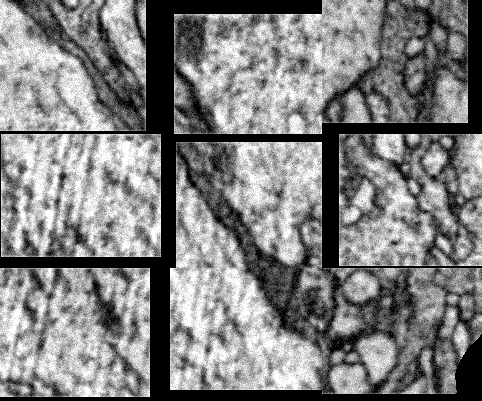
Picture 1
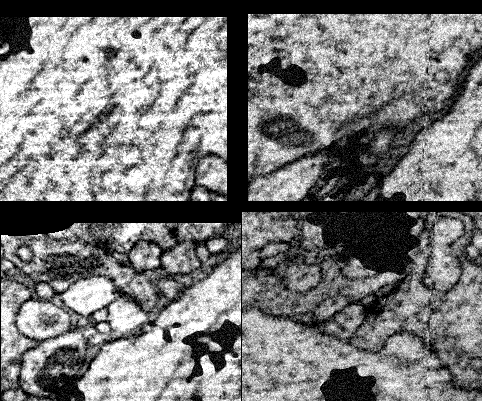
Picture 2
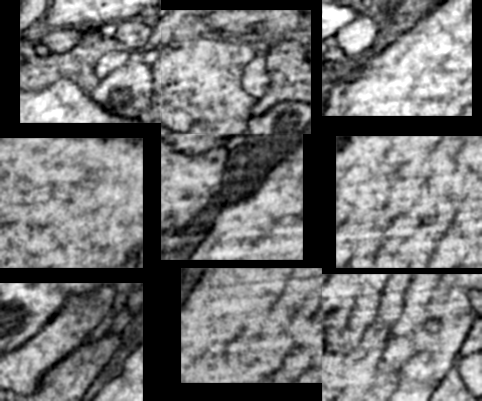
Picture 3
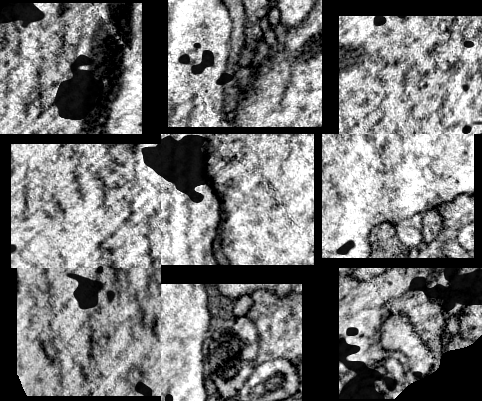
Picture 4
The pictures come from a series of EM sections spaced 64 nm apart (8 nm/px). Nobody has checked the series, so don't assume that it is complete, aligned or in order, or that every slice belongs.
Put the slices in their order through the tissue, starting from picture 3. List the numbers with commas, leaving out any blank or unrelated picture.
3, 1, 2, 4

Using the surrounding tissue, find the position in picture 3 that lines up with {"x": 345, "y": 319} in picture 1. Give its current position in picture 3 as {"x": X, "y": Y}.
{"x": 291, "y": 84}

